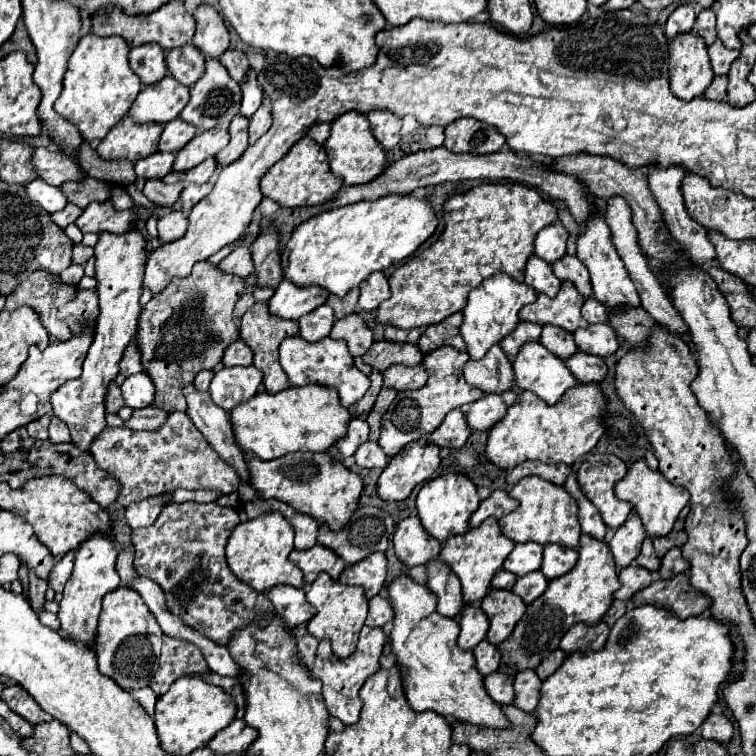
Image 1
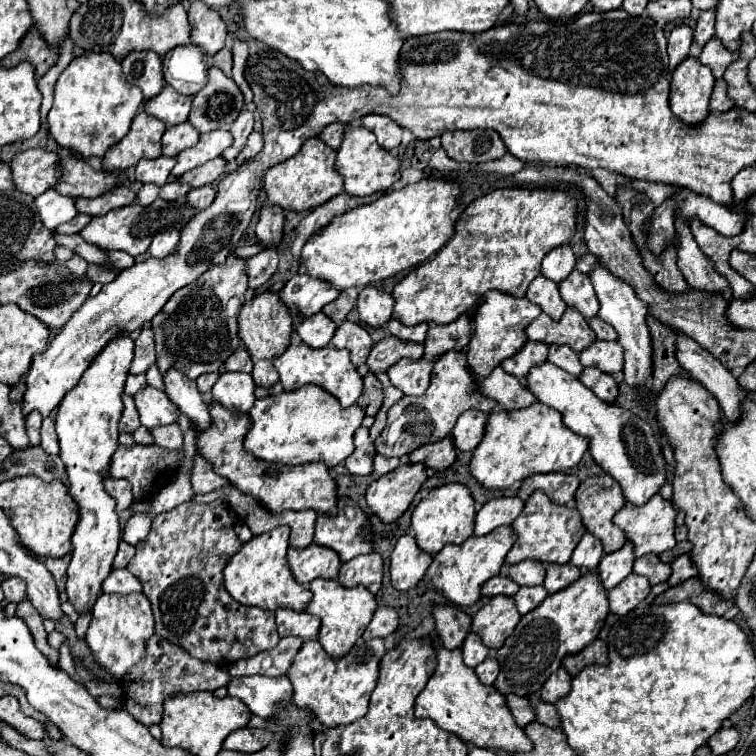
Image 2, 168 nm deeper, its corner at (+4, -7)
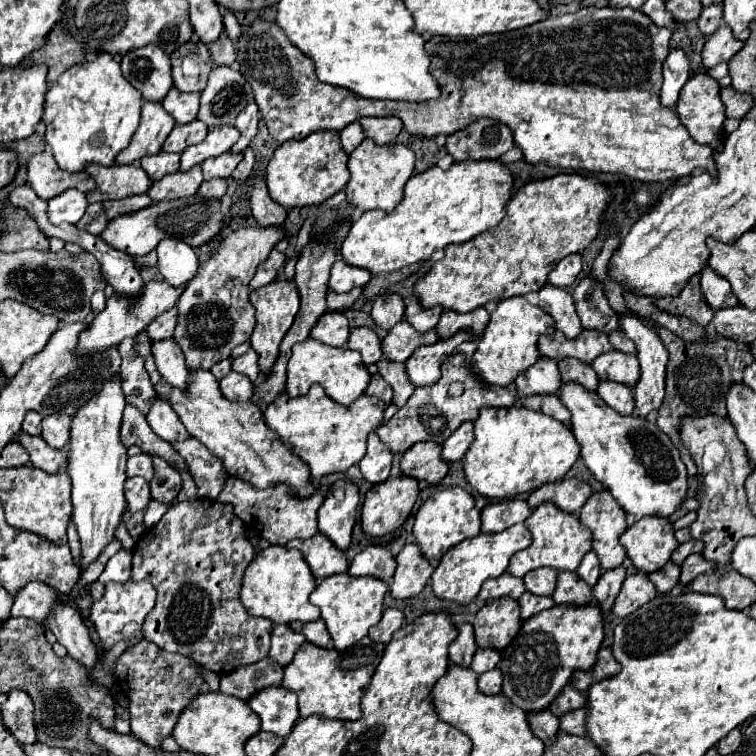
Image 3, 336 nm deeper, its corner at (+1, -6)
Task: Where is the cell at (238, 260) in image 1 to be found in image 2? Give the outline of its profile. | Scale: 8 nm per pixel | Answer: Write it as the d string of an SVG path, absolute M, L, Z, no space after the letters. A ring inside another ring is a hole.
M263 249L261 253L249 257L245 261L247 267L247 277L249 277L249 287L257 289L263 283L271 279L271 275L277 269L277 251L275 249Z

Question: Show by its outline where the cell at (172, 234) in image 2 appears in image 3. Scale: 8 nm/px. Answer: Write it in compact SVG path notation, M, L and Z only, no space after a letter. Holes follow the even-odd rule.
M166 238L158 244L158 270L170 286L178 288L188 284L198 272L198 256L194 248L180 240Z

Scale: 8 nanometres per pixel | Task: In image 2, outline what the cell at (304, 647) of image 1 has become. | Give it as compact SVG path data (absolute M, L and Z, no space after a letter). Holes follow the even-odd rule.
M287 637L277 643L277 647L269 651L261 651L253 657L239 659L229 667L231 677L241 677L241 675L285 675L287 669L291 667L295 653L301 649L303 639L299 637Z

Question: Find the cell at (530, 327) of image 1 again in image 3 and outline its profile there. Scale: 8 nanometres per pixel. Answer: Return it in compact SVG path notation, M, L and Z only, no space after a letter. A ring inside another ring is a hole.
M540 358L524 376L516 378L516 390L520 398L534 396L534 394L556 394L562 386L558 364L554 360Z

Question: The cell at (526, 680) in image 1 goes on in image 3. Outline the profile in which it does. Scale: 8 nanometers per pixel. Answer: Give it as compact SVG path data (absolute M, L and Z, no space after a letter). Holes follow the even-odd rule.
M584 708L568 712L560 718L560 730L574 734L574 736L586 736L586 714Z

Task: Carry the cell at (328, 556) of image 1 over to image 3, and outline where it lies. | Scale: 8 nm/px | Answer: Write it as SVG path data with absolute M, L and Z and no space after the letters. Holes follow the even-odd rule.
M320 532L306 540L292 540L286 544L286 548L298 548L304 554L304 560L308 562L312 574L316 580L328 578L332 574L342 574L348 570L348 560L340 548Z

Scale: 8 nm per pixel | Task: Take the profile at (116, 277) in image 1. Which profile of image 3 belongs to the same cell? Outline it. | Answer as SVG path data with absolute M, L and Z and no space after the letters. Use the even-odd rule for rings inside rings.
M108 380L102 392L94 396L76 416L72 418L70 430L70 452L68 452L68 474L72 478L72 520L76 522L82 542L82 568L98 558L102 548L114 540L114 530L126 510L124 480L126 480L126 448L120 444L120 420L124 412L122 380Z

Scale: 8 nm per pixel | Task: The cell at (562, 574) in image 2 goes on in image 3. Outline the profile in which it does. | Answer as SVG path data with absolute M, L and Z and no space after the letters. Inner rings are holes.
M560 572L560 580L552 598L556 600L556 604L586 606L592 602L592 588L584 584L584 580L576 576L576 572Z

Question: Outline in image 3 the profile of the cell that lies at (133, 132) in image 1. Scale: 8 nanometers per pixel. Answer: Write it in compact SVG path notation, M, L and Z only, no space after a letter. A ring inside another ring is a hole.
M144 102L140 126L134 132L128 148L118 154L116 164L134 164L148 154L158 154L174 124L176 120L162 108L160 102Z

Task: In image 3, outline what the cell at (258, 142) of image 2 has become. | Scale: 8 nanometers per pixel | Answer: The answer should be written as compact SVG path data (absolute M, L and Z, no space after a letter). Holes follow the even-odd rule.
M246 148L246 150L244 150L244 160L238 164L238 168L234 170L232 178L234 178L236 182L244 182L246 178L250 178L252 168L254 168L254 152L252 152L252 148Z

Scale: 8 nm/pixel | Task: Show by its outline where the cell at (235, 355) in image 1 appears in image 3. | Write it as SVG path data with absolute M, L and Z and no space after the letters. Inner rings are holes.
M250 348L246 354L234 358L234 360L232 360L232 370L234 370L234 372L240 372L240 374L244 374L244 376L248 376L248 378L254 382L254 380L258 378L258 374L260 374L256 352Z

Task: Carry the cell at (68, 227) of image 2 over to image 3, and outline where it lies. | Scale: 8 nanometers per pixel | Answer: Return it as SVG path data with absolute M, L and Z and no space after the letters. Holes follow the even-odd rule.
M98 202L98 204L90 204L88 206L88 212L82 216L80 224L76 224L80 230L86 230L90 234L100 234L106 226L108 226L108 218L106 218L106 212L104 212L104 206Z

